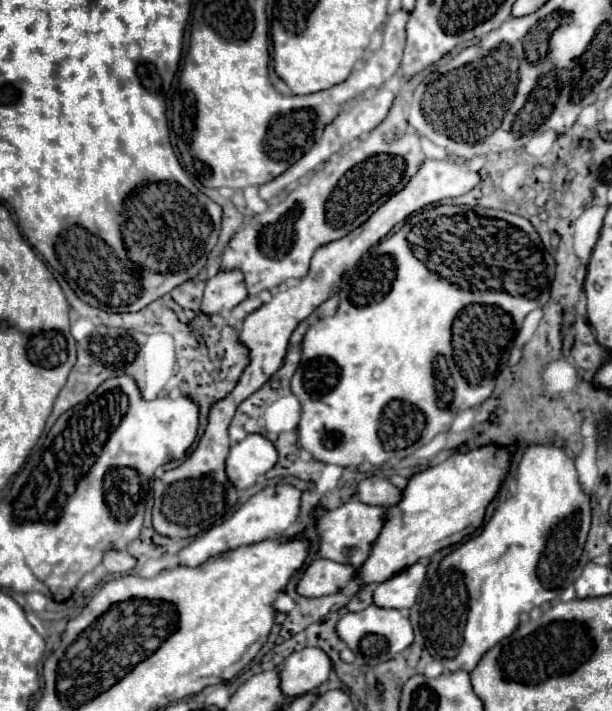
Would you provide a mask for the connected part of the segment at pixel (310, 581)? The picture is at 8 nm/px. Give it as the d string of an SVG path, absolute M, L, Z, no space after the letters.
M316 559L304 571L298 593L304 597L322 597L340 591L348 581L356 577L356 569L352 565L342 565L330 559Z

